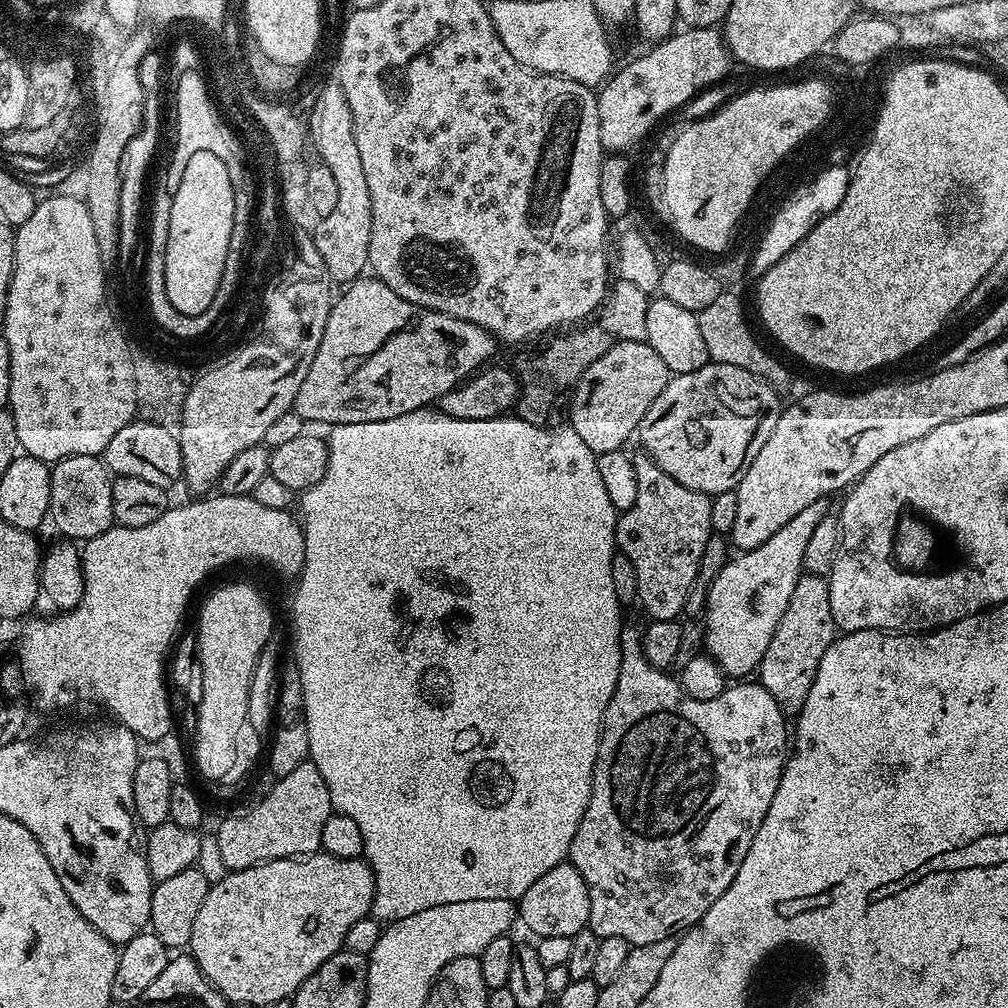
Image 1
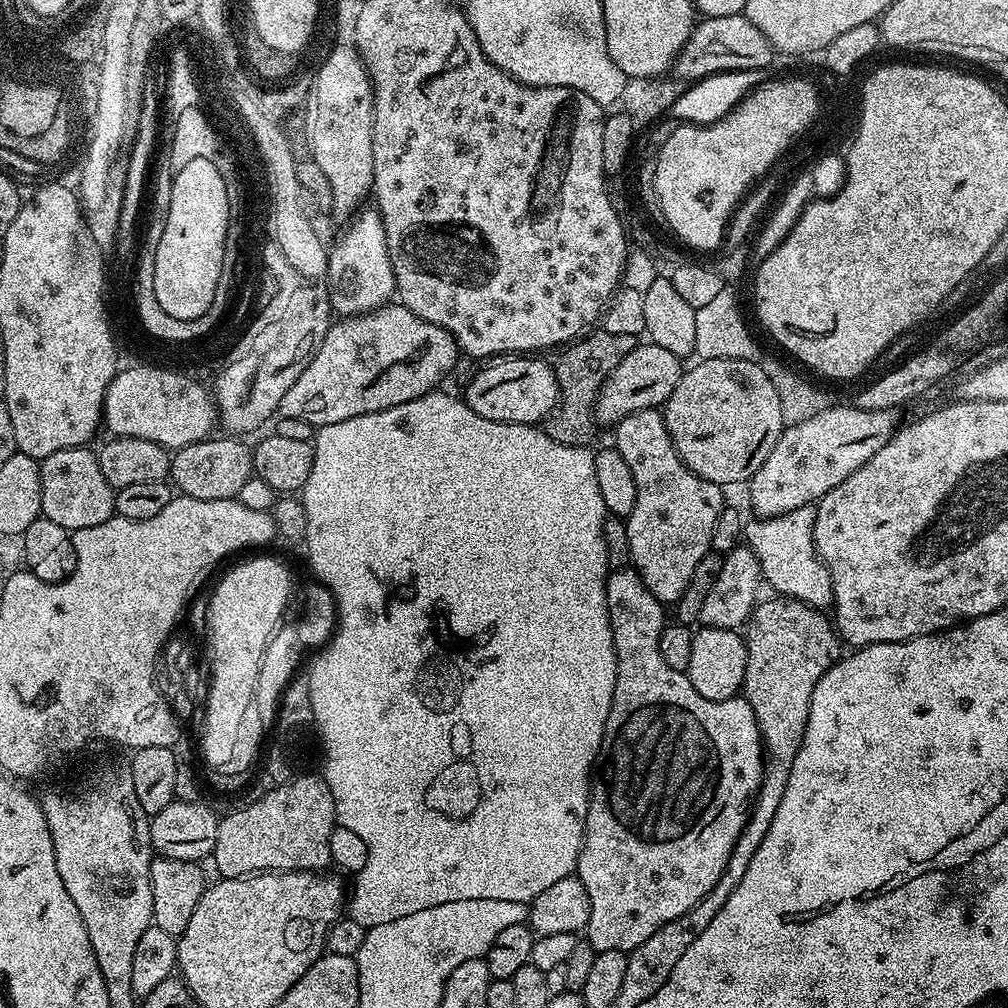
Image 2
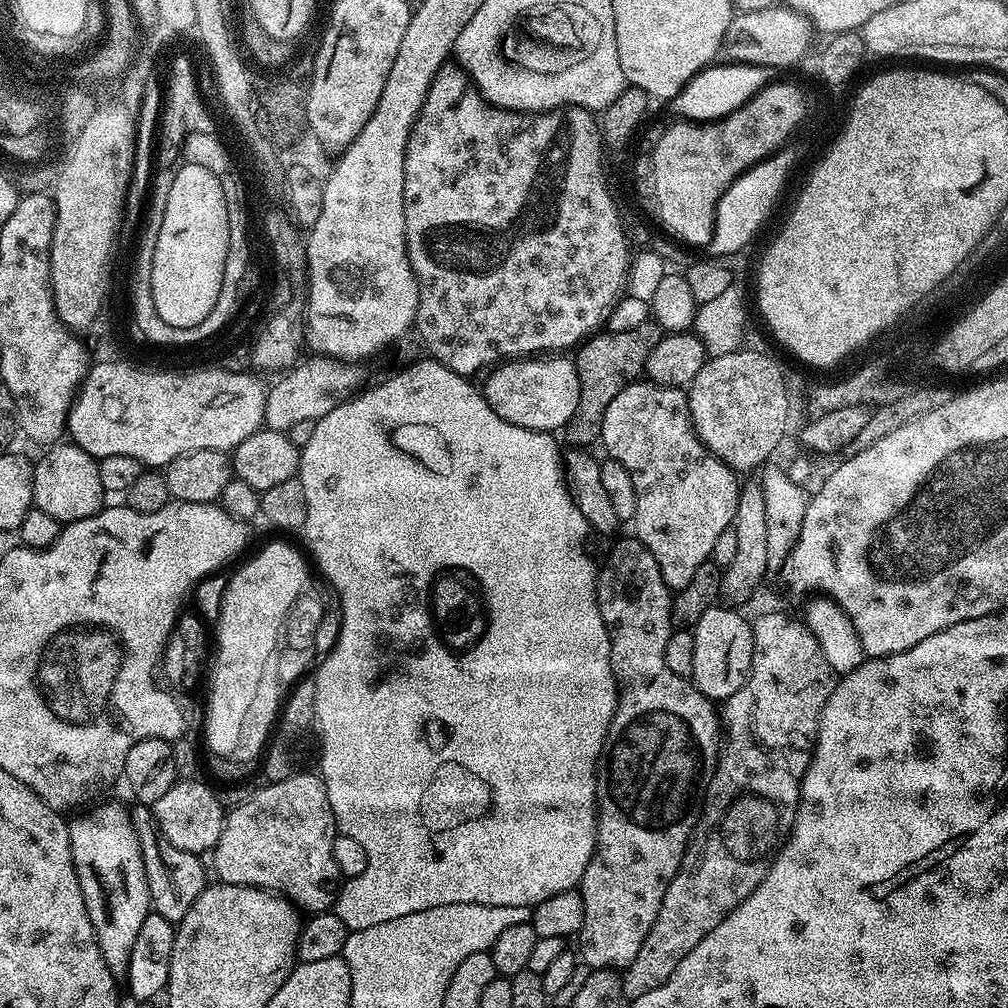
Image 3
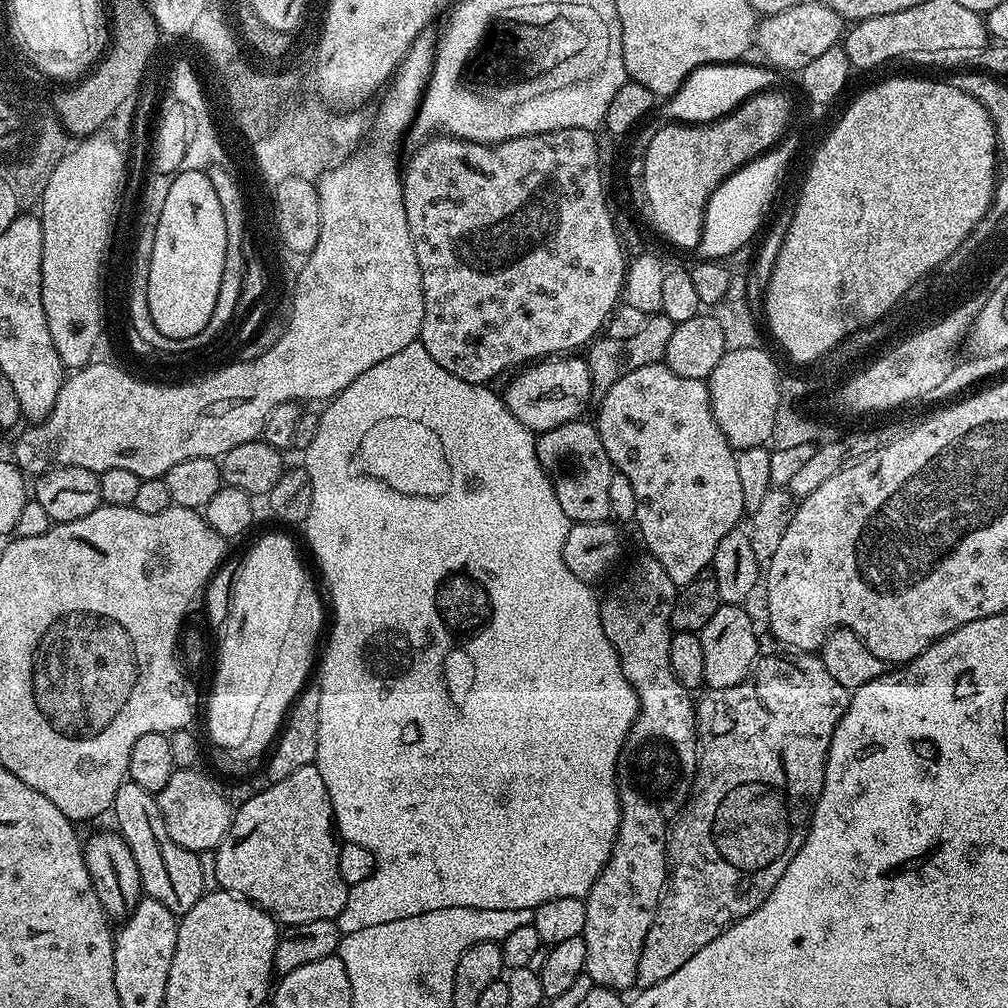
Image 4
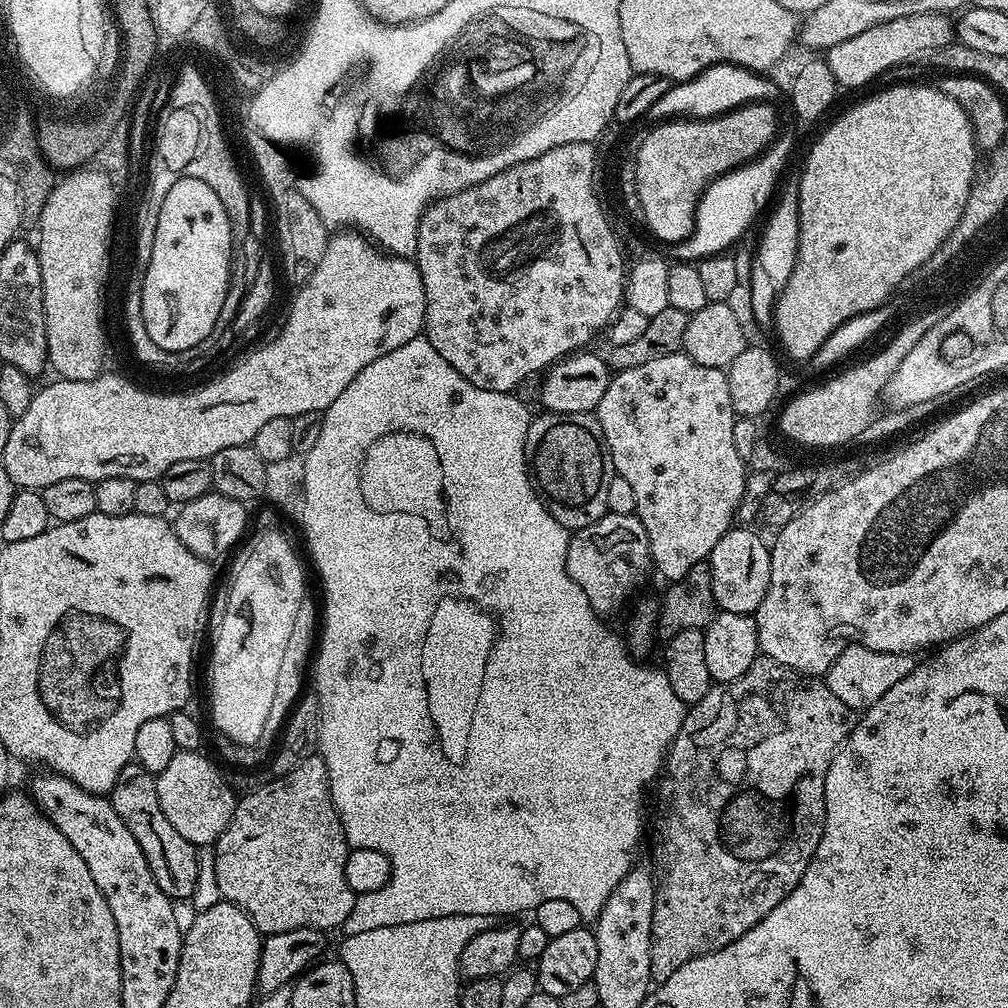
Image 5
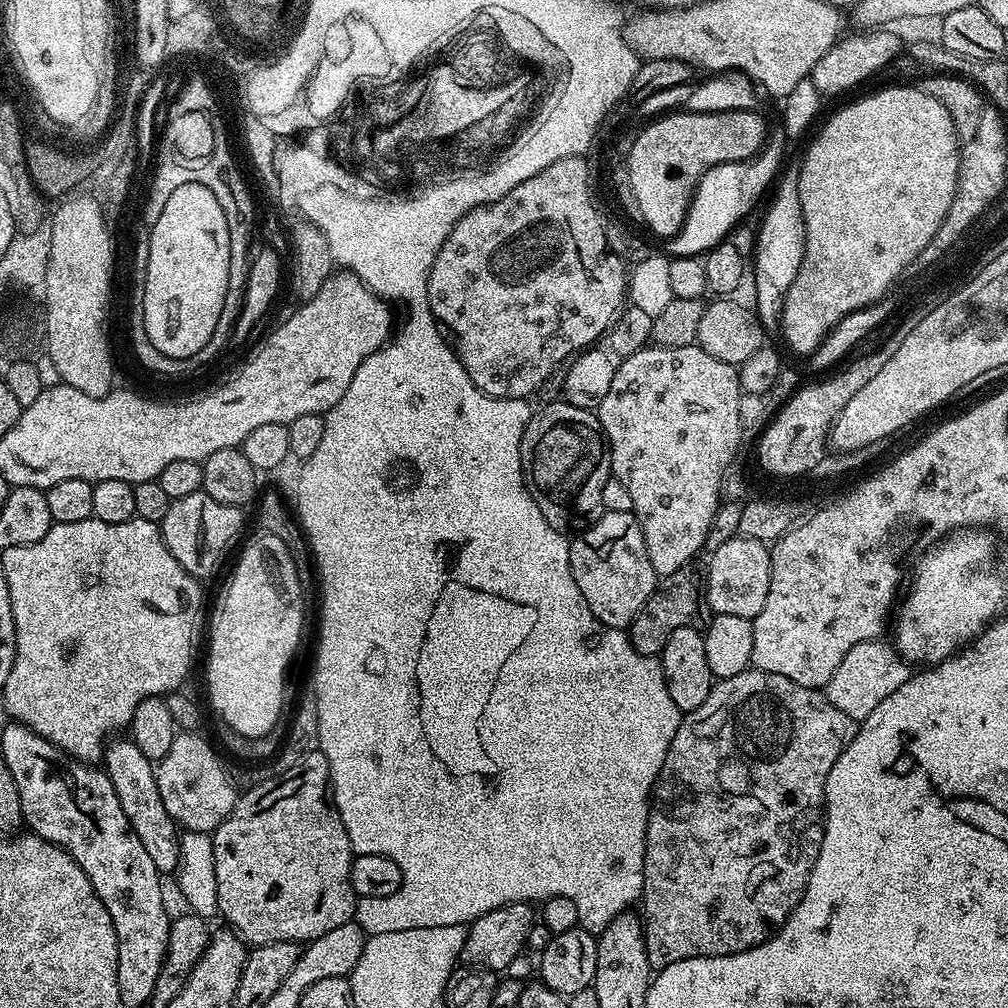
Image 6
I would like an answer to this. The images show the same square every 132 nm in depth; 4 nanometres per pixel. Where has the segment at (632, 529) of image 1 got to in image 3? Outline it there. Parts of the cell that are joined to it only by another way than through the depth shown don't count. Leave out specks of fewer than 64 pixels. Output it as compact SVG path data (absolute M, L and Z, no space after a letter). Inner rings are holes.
M629 382L618 398L606 406L599 443L604 444L608 451L605 453L611 459L626 466L634 482L635 539L641 540L646 550L654 554L654 562L658 562L658 570L667 588L679 590L686 587L690 578L694 578L698 566L709 563L718 534L732 527L742 484L736 481L739 480L737 473L709 452L708 447L697 438L688 414L688 398L684 388L666 388L654 382L640 383Z

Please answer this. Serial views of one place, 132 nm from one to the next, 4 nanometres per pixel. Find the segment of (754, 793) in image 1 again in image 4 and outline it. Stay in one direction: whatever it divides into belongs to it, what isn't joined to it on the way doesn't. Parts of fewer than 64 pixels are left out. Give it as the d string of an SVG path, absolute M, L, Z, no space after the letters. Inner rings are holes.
M650 554L645 555L645 560L640 560L612 589L608 592L608 597L600 600L600 617L602 618L602 630L606 634L606 638L610 638L610 646L614 646L614 650L620 659L622 666L622 674L630 682L632 689L636 691L636 696L640 699L640 709L636 715L636 720L630 726L628 736L624 739L624 745L620 751L620 759L616 762L616 792L620 796L620 825L618 826L618 834L616 841L612 847L612 856L608 860L608 864L602 870L602 874L598 874L598 878L594 882L594 886L588 891L586 897L586 926L584 927L584 941L586 942L586 966L585 973L592 980L593 985L602 988L615 988L617 990L625 990L624 988L632 988L636 983L636 971L638 970L638 958L642 958L642 946L646 942L646 934L650 930L650 922L654 922L654 914L660 905L660 895L664 893L664 889L668 882L668 838L670 835L670 817L679 813L683 803L688 799L690 785L692 779L696 776L696 761L698 759L698 737L696 735L696 709L694 707L694 696L689 689L682 686L682 682L678 682L678 678L674 678L674 670L670 670L670 642L672 641L673 629L670 627L672 618L672 607L676 601L676 593L678 585L670 582L670 574L666 574L666 570L662 570L662 562L658 562Z

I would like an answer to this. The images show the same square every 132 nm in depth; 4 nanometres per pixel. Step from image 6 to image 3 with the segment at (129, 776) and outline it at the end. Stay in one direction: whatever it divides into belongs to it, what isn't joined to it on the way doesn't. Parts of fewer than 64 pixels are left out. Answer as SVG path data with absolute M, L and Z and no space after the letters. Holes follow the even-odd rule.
M133 807L131 814L140 839L151 911L157 916L166 918L175 926L182 918L186 918L186 914L190 914L190 906L194 906L196 899L204 893L206 881L200 856L195 852L178 850L178 846L170 846L167 838L160 833L151 807Z

